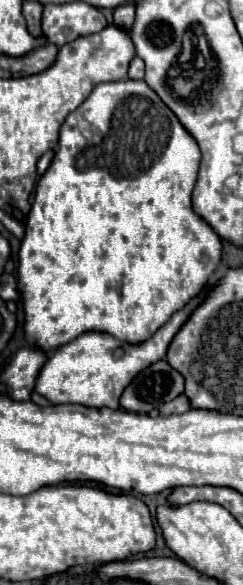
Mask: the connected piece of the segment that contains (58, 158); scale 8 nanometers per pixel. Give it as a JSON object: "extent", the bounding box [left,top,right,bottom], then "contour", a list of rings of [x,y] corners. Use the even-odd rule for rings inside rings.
{"extent":[17,80,221,352],"contour":[[[119,80],[97,84],[93,88],[89,98],[63,122],[59,130],[59,148],[51,160],[51,166],[37,182],[33,208],[25,224],[25,238],[19,248],[17,276],[25,308],[25,336],[29,342],[33,342],[37,348],[45,352],[51,352],[83,332],[97,330],[107,332],[123,342],[137,344],[151,338],[177,310],[181,310],[193,296],[197,296],[207,286],[207,282],[211,280],[213,272],[221,262],[221,238],[201,216],[193,212],[191,206],[191,192],[197,180],[199,162],[201,152],[195,138],[183,128],[179,118],[163,104],[163,100],[155,94],[155,90],[151,90],[143,80]]]}

